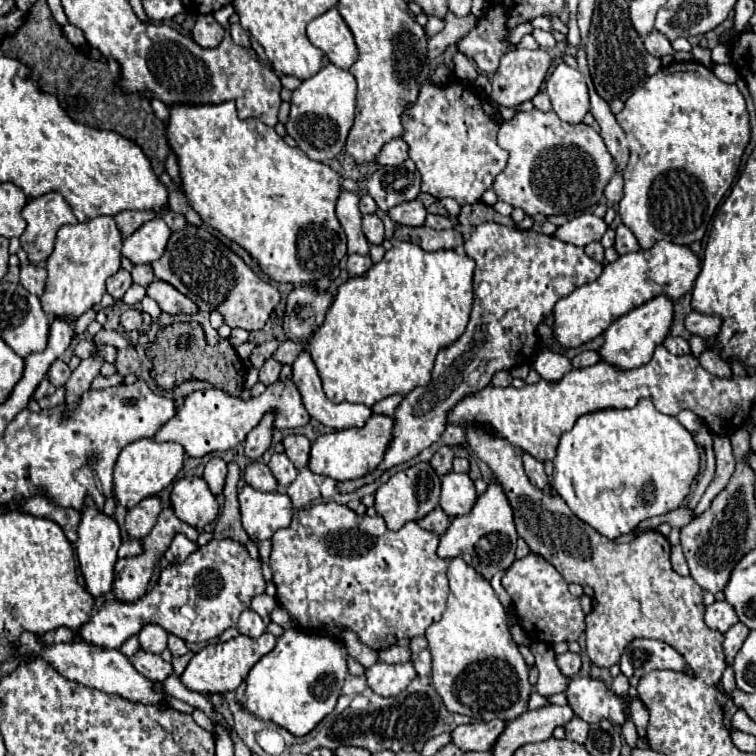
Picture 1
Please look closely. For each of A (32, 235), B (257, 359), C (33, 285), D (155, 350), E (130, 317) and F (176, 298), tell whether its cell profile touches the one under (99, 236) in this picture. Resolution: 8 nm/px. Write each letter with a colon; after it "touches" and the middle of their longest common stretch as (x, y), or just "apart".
A: touches (55, 237)
B: apart
C: touches (45, 279)
D: apart
E: apart
F: apart

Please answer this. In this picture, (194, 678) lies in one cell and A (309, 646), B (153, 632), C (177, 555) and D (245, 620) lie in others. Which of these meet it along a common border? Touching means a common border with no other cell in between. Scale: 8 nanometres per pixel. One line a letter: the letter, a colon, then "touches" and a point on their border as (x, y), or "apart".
A: touches (260, 658)
B: apart
C: apart
D: touches (252, 636)

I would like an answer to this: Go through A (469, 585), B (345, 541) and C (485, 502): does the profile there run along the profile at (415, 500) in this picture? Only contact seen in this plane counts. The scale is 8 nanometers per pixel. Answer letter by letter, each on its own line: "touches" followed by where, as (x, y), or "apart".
A: apart
B: touches (389, 528)
C: apart

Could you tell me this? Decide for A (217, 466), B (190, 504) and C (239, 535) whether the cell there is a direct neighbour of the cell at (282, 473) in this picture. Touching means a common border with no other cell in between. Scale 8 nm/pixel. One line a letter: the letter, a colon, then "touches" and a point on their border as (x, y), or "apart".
A: apart
B: apart
C: apart

